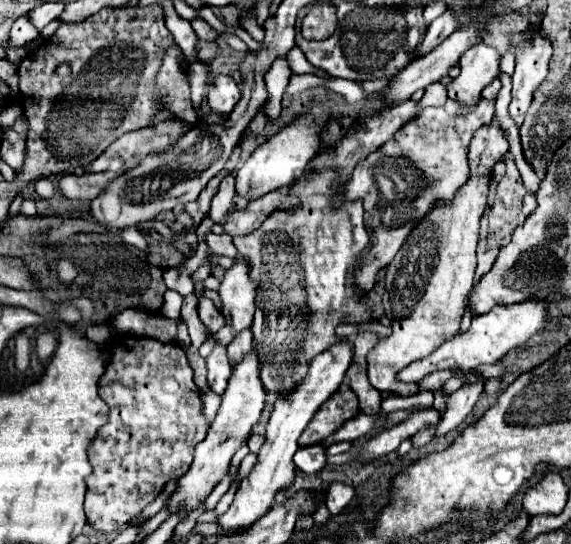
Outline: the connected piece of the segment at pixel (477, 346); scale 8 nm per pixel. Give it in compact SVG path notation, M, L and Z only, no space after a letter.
M527 299L525 303L515 303L515 305L499 305L493 307L487 315L475 315L471 321L471 329L467 333L455 335L455 339L445 341L437 351L433 351L429 357L411 363L405 367L397 377L401 381L421 381L425 375L441 369L451 369L451 367L461 367L465 373L469 369L483 365L483 363L495 363L497 359L505 357L507 351L515 349L517 345L523 345L531 335L543 329L545 321L549 317L549 311L543 301L539 299Z

